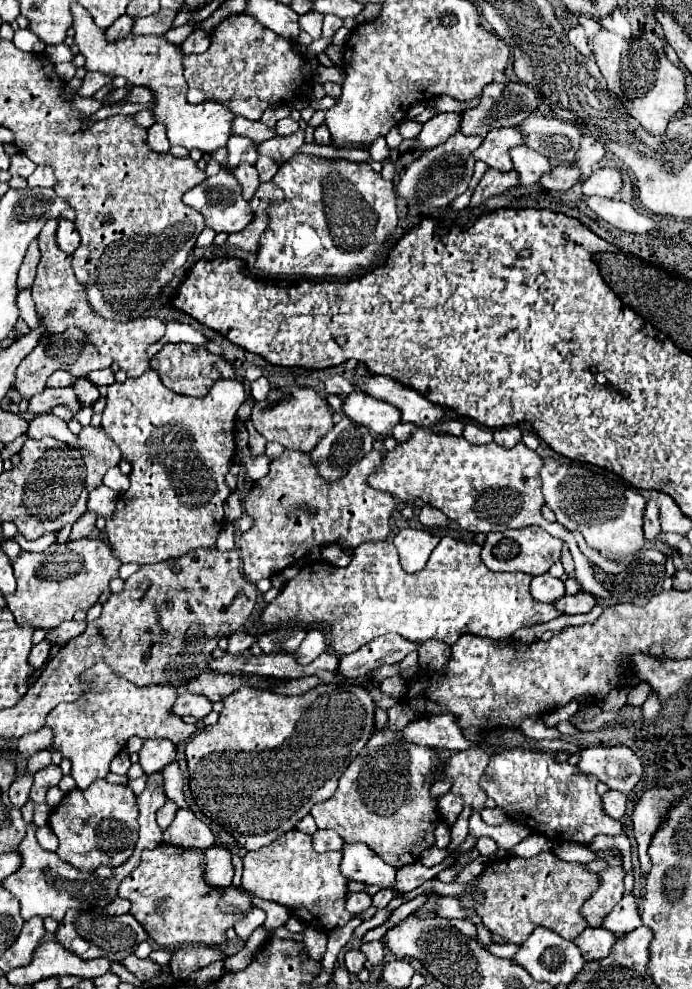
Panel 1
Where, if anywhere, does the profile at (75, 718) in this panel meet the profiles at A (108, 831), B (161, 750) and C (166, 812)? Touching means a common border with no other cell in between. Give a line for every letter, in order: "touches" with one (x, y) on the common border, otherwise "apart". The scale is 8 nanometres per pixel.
A: touches (90, 784)
B: touches (162, 738)
C: apart

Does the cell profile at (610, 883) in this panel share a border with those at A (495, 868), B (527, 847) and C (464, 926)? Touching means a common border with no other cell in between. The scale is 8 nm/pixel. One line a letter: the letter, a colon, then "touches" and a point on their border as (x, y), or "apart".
A: touches (585, 900)
B: apart
C: apart

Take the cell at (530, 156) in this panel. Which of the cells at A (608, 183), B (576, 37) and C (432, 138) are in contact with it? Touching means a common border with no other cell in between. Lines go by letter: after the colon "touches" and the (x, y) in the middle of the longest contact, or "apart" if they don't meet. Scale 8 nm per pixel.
A: apart
B: apart
C: apart

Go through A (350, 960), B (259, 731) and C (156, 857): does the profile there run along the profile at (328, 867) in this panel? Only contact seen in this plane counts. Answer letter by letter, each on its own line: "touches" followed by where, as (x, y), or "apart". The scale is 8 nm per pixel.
A: apart
B: touches (272, 842)
C: touches (247, 889)

